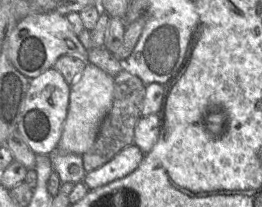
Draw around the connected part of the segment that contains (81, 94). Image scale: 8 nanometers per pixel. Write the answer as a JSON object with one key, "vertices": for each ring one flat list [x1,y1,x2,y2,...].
{"vertices":[[87,62,81,74,71,84,70,104,58,144,58,151,83,155,92,147,100,125,112,106,113,92,114,77,96,65]]}

